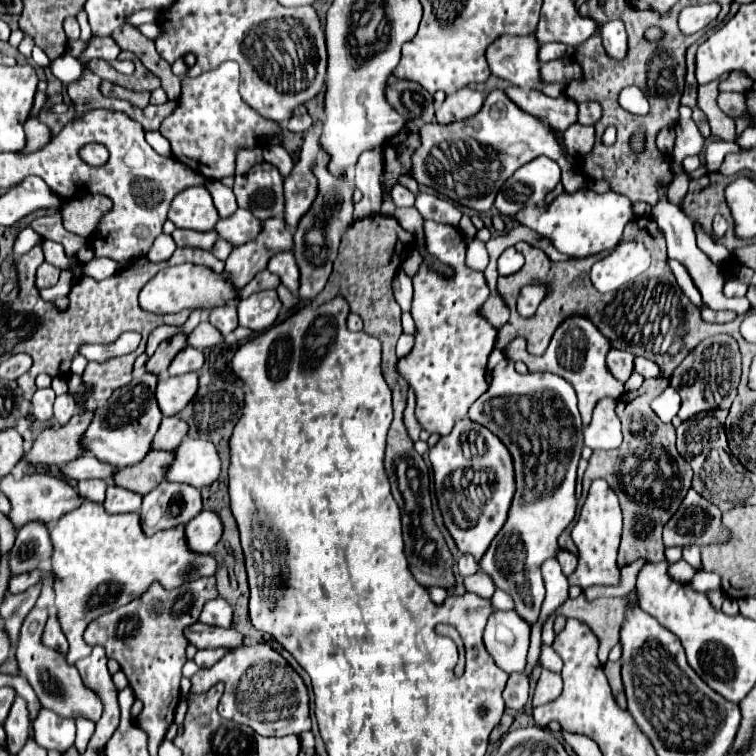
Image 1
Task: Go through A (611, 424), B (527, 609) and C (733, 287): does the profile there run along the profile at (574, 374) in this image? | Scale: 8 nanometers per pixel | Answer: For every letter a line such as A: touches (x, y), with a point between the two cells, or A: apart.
A: touches (596, 403)
B: touches (570, 384)
C: apart

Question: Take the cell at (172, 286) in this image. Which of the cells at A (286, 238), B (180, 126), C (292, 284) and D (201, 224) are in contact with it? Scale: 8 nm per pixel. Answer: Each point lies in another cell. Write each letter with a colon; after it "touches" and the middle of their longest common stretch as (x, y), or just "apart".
A: touches (246, 283)
B: apart
C: touches (274, 274)
D: apart

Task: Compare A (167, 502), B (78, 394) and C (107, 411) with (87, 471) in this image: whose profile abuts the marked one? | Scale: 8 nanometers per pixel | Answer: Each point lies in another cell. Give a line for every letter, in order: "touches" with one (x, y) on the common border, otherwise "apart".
A: apart
B: apart
C: touches (100, 460)

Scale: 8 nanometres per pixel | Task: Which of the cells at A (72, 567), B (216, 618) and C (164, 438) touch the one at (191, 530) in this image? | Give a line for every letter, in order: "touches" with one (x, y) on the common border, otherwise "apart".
A: touches (187, 546)
B: apart
C: apart

